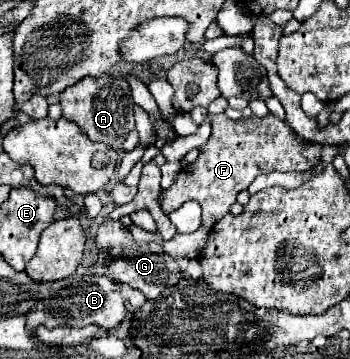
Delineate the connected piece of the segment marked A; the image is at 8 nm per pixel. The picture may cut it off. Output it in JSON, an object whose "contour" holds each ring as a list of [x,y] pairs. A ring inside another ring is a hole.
{"contour":[[[109,74],[99,78],[87,76],[61,92],[61,108],[63,108],[63,118],[75,122],[87,134],[89,140],[103,142],[115,150],[121,148],[127,134],[135,128],[133,98],[125,78],[113,78]]]}

